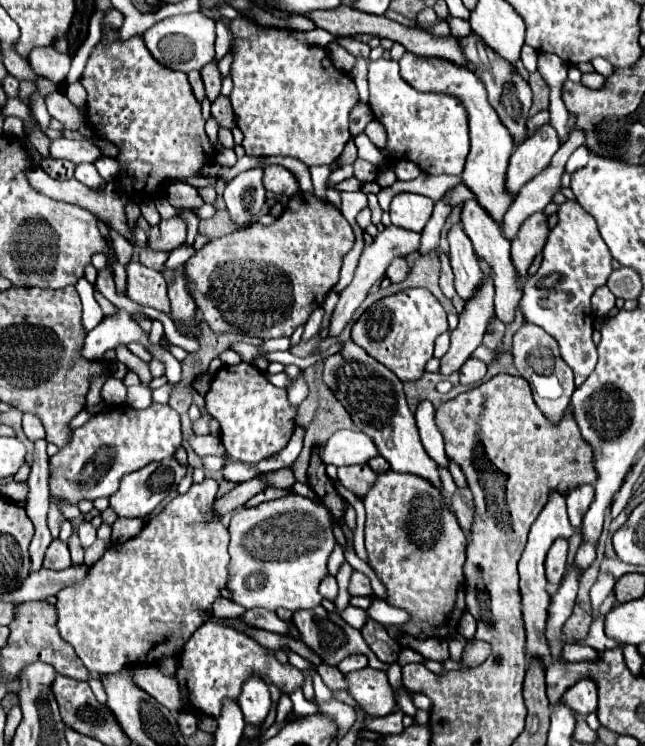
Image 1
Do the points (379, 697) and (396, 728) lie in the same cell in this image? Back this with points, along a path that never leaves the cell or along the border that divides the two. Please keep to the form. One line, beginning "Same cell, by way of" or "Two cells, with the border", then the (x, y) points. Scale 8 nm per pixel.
Two cells, with the border (368, 714), (371, 717), (384, 717), (395, 711)

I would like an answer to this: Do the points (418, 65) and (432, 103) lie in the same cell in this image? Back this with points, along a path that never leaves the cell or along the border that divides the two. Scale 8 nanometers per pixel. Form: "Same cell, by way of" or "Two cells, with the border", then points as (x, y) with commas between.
Two cells, with the border (398, 62), (402, 78), (410, 86), (416, 88), (416, 90), (427, 93), (449, 94), (462, 102), (469, 122), (470, 143)

